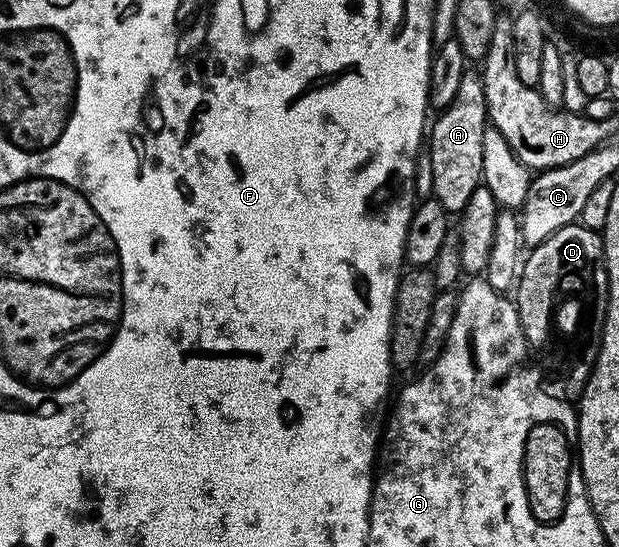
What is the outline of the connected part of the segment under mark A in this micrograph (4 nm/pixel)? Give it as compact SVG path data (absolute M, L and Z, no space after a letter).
M466 72L463 80L459 80L455 100L451 100L451 104L447 104L447 108L436 117L434 122L432 119L431 129L427 134L429 178L433 181L431 194L450 215L457 216L465 209L467 200L471 200L471 192L482 185L483 132L490 125L490 120L480 73Z

